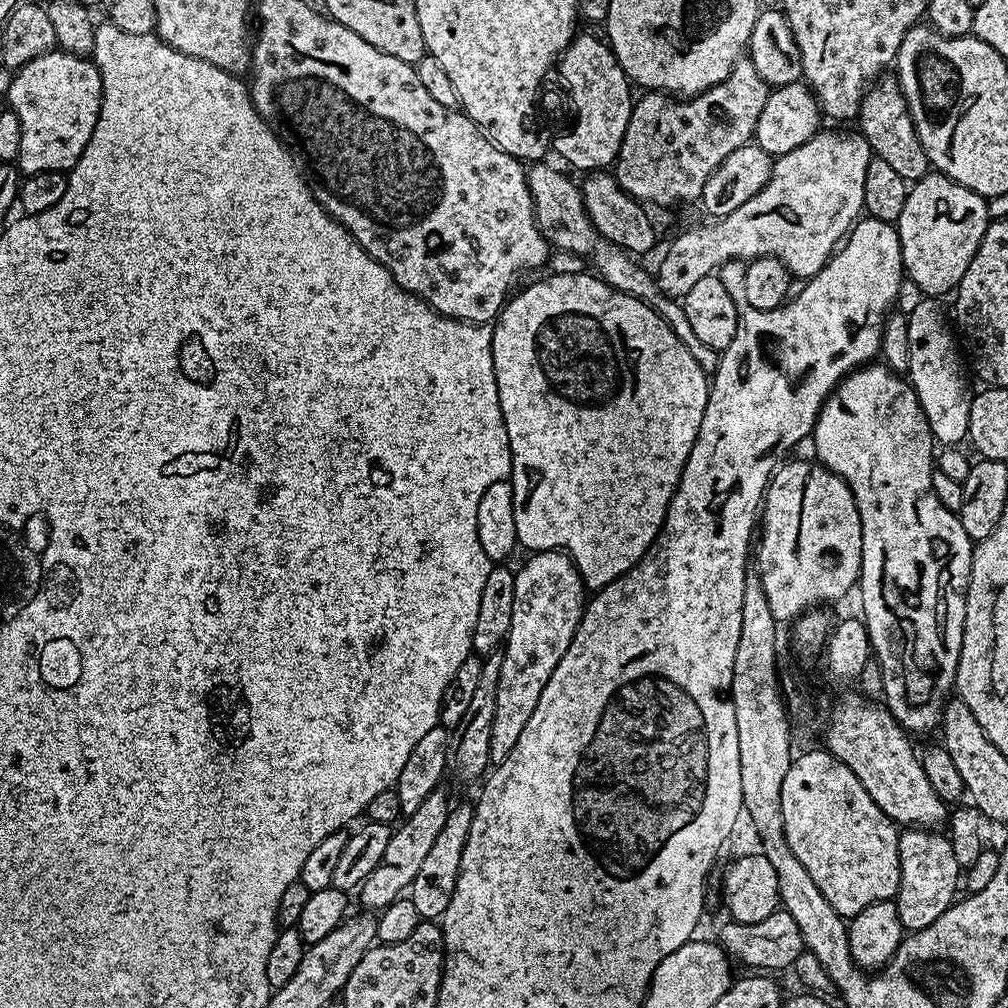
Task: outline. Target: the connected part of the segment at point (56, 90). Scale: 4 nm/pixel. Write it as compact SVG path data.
M53 50L34 58L34 62L26 62L11 79L7 107L22 122L19 171L29 176L39 172L67 173L86 150L98 122L104 87L95 63L86 56Z

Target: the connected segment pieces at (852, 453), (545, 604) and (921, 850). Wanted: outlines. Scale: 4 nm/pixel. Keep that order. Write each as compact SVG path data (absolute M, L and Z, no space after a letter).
M872 362L854 372L849 372L841 380L840 385L824 399L822 410L818 414L816 424L812 427L810 444L816 447L815 459L824 467L838 474L850 486L854 494L854 502L858 506L858 514L862 518L862 566L858 581L860 592L860 608L862 619L868 627L868 641L872 644L872 656L880 663L882 670L883 703L893 718L902 725L905 732L935 733L940 727L940 719L944 716L944 705L950 699L956 682L958 658L962 650L962 634L964 633L964 619L966 618L966 598L968 597L968 569L970 567L970 541L966 530L960 528L960 521L938 498L932 489L932 473L934 471L934 433L929 417L926 415L925 405L916 394L915 387L903 375L892 372L891 369L880 362Z
M553 550L551 552L534 552L529 560L514 575L514 614L510 618L508 639L503 645L502 670L498 673L498 698L494 706L494 726L490 730L489 761L493 765L500 764L514 750L526 722L530 722L530 714L534 714L534 706L538 706L538 698L542 698L542 690L546 690L546 682L550 682L550 674L562 662L562 654L570 650L570 642L578 630L580 620L584 617L586 607L586 585L575 562L567 552Z
M905 827L898 842L900 885L894 901L898 918L908 932L917 932L934 922L957 899L962 867L954 856L949 837L940 830Z

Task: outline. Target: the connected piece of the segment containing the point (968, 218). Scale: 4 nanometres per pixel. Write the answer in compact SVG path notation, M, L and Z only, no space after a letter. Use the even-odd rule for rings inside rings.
M929 170L909 187L906 206L902 206L902 214L895 223L907 279L915 282L928 298L955 293L962 274L966 274L974 254L978 254L978 246L982 246L989 223L985 197L941 172Z

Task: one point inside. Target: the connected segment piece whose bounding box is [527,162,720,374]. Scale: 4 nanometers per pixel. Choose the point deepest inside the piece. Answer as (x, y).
(557, 205)

